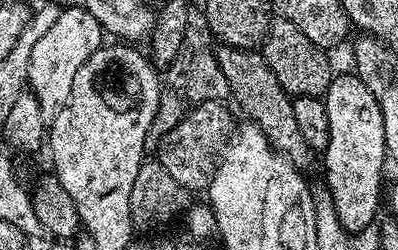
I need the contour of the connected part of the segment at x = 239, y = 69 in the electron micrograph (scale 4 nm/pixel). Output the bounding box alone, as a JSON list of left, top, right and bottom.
[216,45,314,169]

